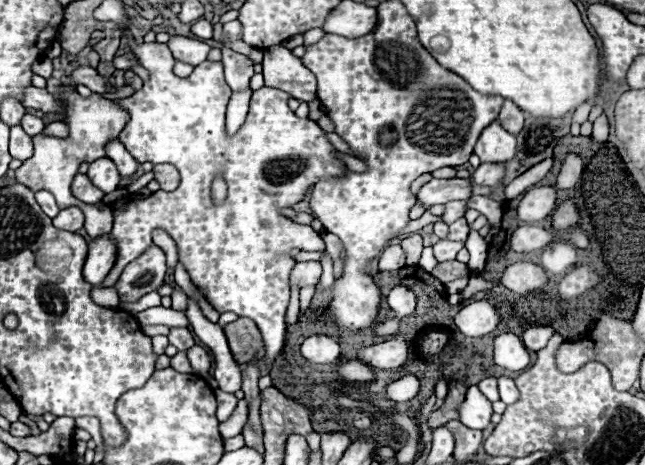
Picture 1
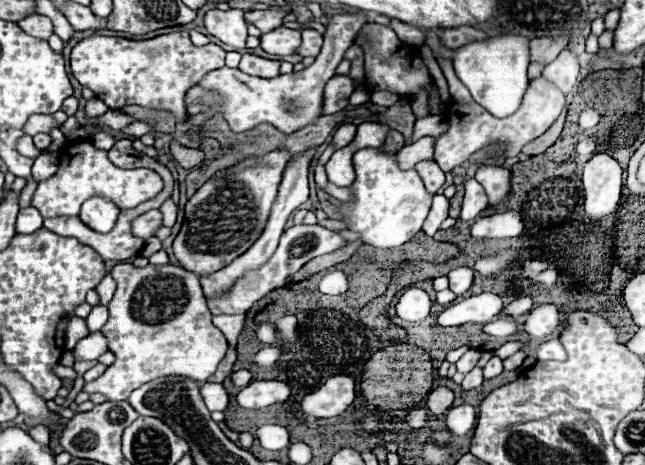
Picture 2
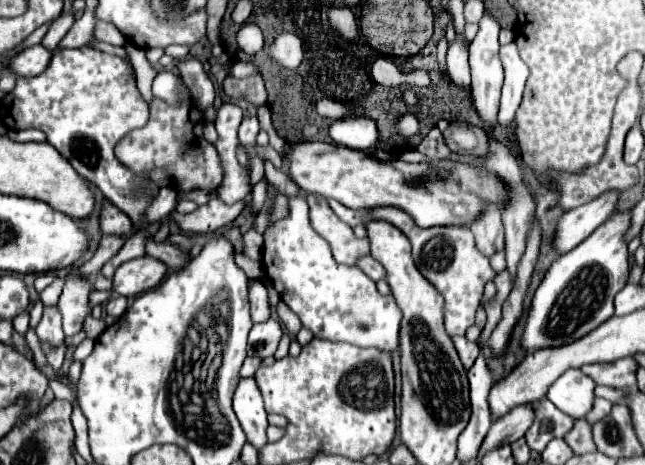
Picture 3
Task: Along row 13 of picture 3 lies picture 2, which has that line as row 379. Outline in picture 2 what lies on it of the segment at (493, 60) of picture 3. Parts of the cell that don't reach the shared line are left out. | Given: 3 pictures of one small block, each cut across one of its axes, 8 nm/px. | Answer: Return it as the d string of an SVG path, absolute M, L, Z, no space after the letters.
M492 356L492 358L488 360L488 364L484 366L484 378L486 378L486 380L496 378L500 372L502 372L502 360L500 360L498 356Z

